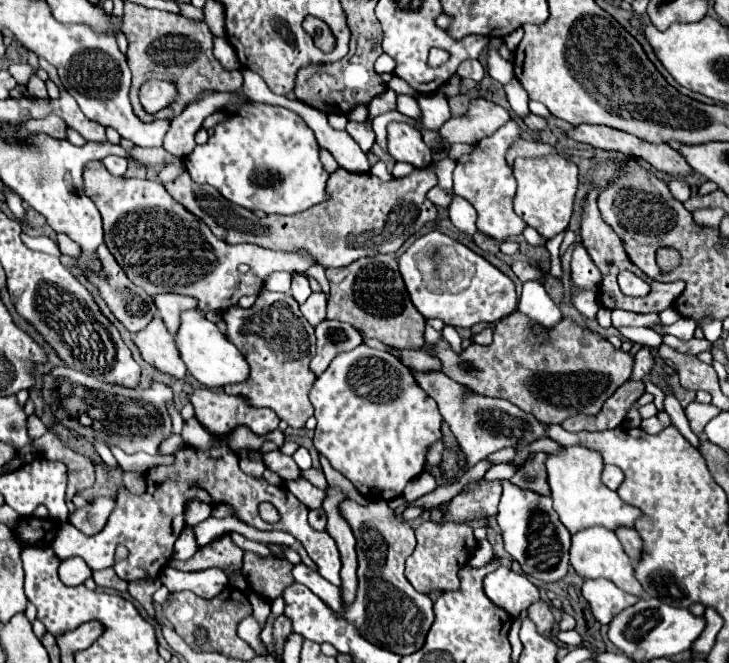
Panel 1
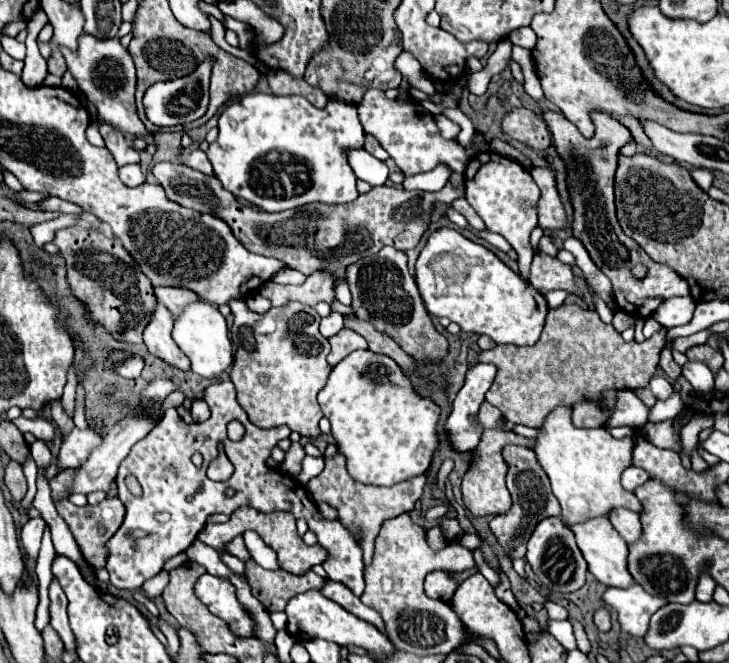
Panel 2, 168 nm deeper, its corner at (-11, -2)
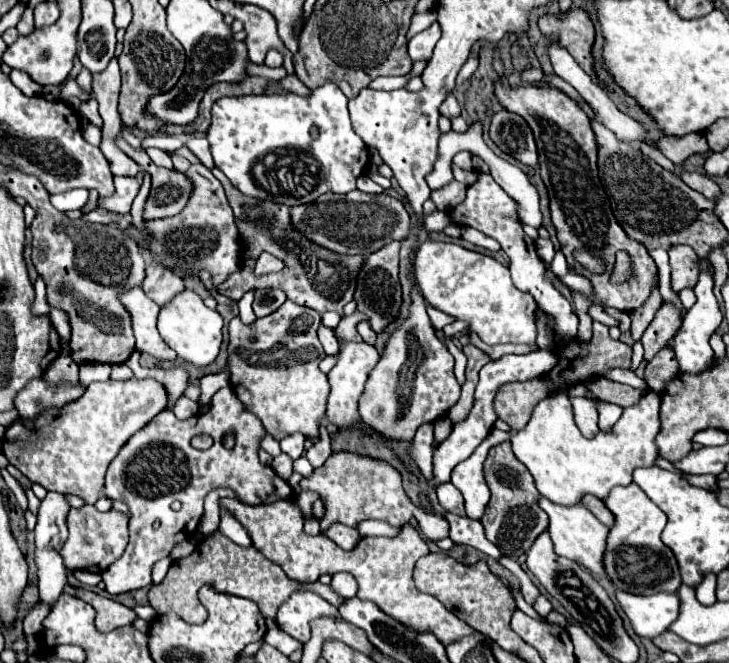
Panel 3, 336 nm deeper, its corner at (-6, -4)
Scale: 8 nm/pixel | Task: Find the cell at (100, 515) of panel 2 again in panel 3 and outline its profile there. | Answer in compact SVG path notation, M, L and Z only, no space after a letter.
M82 506L70 508L66 520L68 520L68 538L60 554L68 570L86 570L100 574L122 556L128 544L128 518L122 512L116 510L98 512L94 506Z

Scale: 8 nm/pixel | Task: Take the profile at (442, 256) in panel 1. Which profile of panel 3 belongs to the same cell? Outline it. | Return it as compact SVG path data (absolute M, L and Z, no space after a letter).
M426 240L426 242L420 244L420 248L416 252L414 274L416 274L418 288L420 288L422 296L428 300L428 304L432 304L434 308L454 316L456 320L466 320L470 324L470 332L478 334L486 344L506 344L506 342L510 342L510 344L536 346L534 318L536 318L538 306L536 306L536 302L530 294L520 292L512 284L508 266L502 266L498 260L494 260L486 254L466 250L466 248L456 246L456 244Z

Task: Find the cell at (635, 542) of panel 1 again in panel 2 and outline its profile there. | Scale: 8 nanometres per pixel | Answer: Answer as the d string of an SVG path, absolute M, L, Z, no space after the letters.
M617 508L615 512L609 514L609 522L615 526L615 530L623 536L623 540L627 544L633 544L641 538L641 520L639 520L639 514L635 512L629 512L625 508Z

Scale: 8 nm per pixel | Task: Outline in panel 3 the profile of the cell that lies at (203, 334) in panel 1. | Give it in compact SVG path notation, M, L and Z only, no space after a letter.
M184 290L170 300L170 304L160 308L158 332L166 344L186 362L194 366L208 366L216 360L222 344L222 316L216 310L210 310L194 290Z

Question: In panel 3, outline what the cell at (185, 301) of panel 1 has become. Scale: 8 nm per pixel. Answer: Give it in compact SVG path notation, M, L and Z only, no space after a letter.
M148 262L142 290L158 306L164 306L184 290L184 280L172 270L166 270L166 266L158 266L158 262Z

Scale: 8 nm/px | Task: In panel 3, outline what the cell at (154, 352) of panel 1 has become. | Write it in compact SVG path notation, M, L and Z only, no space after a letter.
M140 286L120 294L120 302L130 312L132 330L136 336L136 348L140 352L148 352L150 356L154 356L158 360L174 360L176 358L174 350L170 350L170 346L162 340L162 336L158 334L158 328L156 328L156 318L158 318L160 306L156 302L152 302Z

